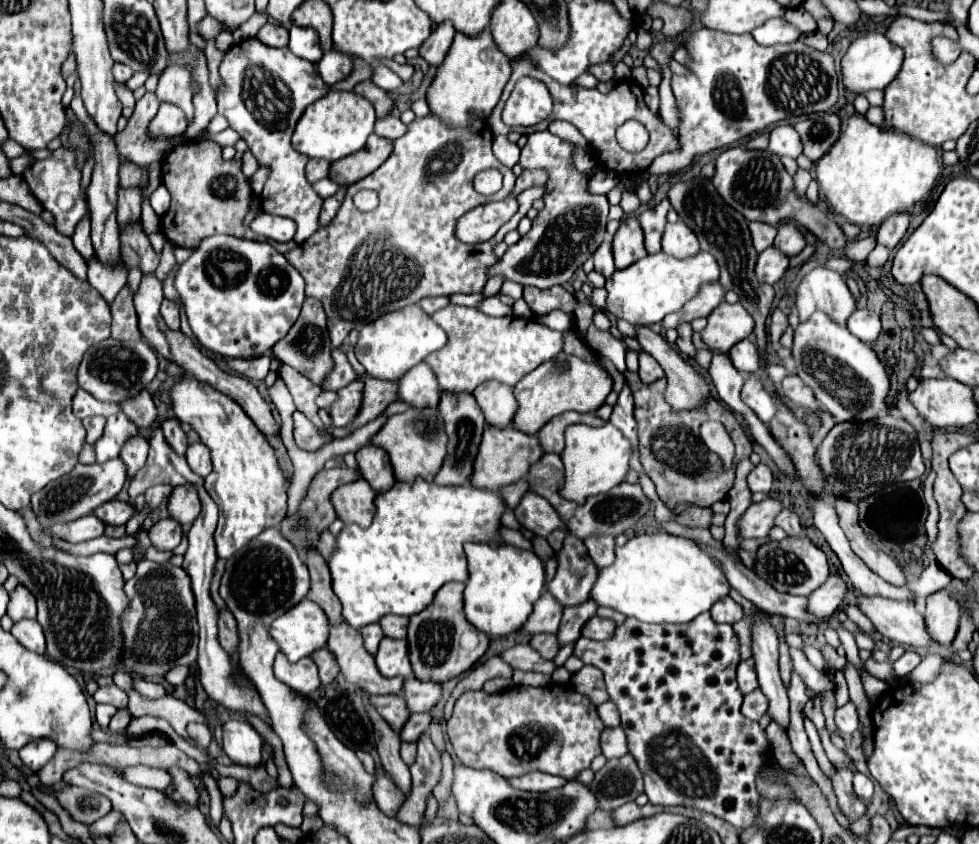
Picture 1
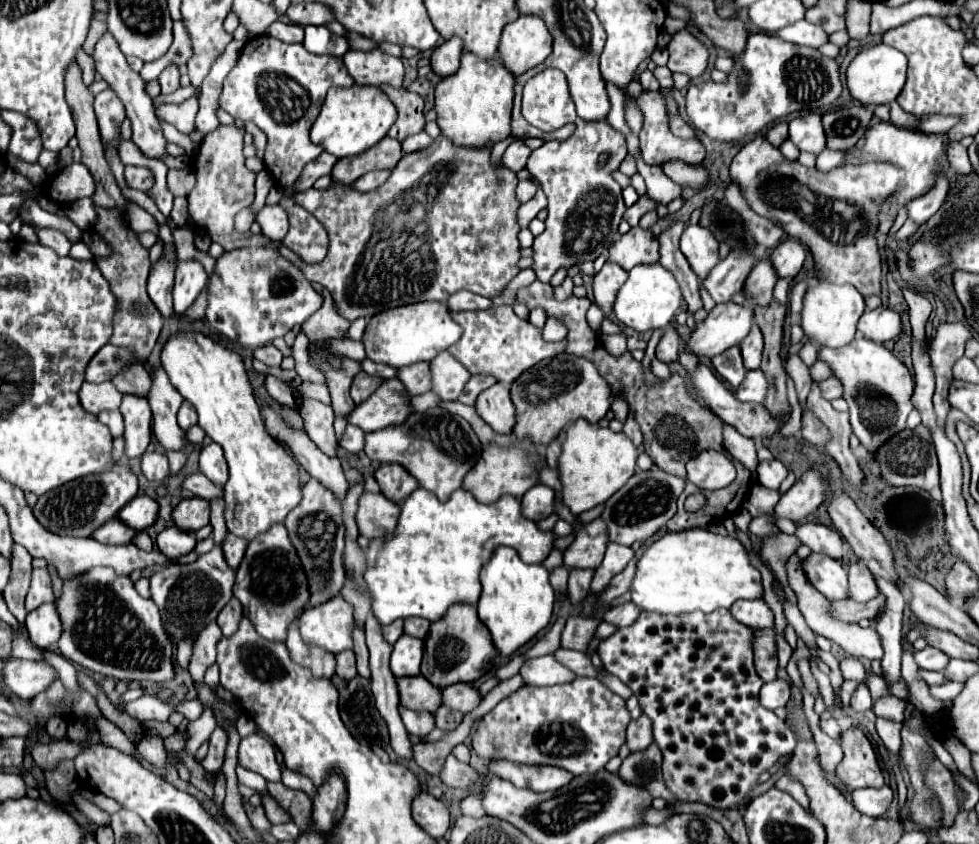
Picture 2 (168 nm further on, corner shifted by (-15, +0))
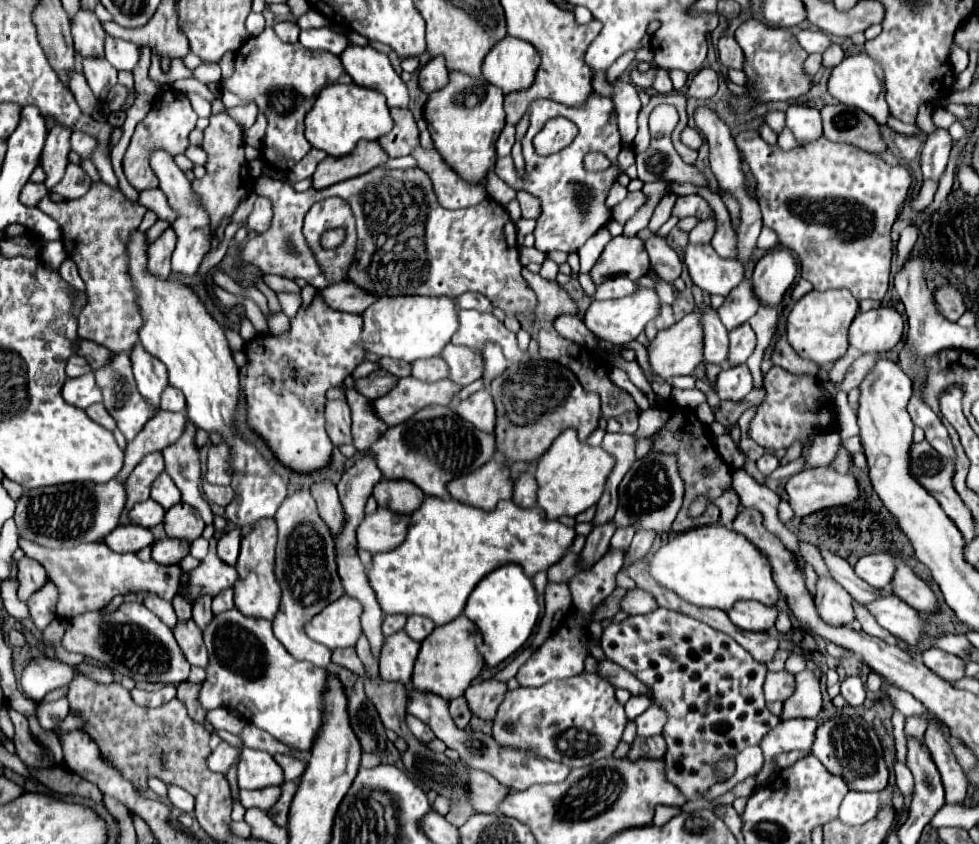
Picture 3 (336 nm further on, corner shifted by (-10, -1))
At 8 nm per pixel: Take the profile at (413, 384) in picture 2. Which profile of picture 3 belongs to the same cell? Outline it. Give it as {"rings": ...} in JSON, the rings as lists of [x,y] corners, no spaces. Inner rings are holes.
{"rings":[[[426,358],[426,360],[418,360],[412,364],[412,376],[424,382],[436,382],[448,376],[448,368],[446,362],[442,358]]]}

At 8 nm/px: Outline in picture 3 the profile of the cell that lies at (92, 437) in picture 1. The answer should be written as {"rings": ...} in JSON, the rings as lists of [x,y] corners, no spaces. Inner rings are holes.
{"rings":[[[100,402],[94,404],[94,406],[88,406],[88,408],[86,408],[86,414],[88,414],[94,422],[102,424],[102,426],[108,428],[108,430],[114,430],[114,428],[116,428],[116,420],[106,412],[106,408],[104,408]]]}

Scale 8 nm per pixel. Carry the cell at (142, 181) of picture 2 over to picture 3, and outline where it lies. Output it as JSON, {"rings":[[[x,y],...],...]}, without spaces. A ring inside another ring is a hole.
{"rings":[[[164,90],[154,98],[154,104],[150,112],[146,114],[146,118],[138,122],[124,156],[124,174],[138,192],[148,190],[148,188],[158,188],[158,178],[150,168],[150,154],[154,150],[166,150],[168,154],[184,154],[188,148],[188,134],[194,130],[196,120],[198,116],[192,110],[190,100],[186,98],[184,92]]]}

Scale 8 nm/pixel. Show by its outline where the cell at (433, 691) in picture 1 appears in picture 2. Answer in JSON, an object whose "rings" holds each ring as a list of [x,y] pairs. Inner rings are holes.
{"rings":[[[455,683],[455,685],[443,687],[441,697],[443,697],[441,701],[445,707],[451,707],[451,709],[461,711],[461,713],[473,711],[481,701],[479,691],[469,683]]]}

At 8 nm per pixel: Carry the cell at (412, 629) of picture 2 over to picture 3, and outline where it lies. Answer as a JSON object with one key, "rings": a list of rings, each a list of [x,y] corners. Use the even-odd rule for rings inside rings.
{"rings":[[[408,616],[404,630],[410,634],[410,638],[414,638],[416,642],[422,642],[434,630],[434,622],[426,616]]]}

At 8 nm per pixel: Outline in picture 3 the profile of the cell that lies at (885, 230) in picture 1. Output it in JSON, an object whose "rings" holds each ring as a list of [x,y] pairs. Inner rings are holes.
{"rings":[[[936,128],[934,132],[930,132],[926,136],[926,144],[922,148],[922,174],[924,174],[924,178],[940,180],[940,176],[948,164],[952,144],[954,144],[954,140],[946,128]]]}

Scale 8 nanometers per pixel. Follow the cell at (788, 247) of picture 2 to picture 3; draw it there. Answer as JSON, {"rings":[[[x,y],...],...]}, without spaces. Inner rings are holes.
{"rings":[[[774,248],[764,254],[750,278],[752,290],[760,306],[778,306],[784,292],[792,286],[796,278],[796,260],[786,248]]]}

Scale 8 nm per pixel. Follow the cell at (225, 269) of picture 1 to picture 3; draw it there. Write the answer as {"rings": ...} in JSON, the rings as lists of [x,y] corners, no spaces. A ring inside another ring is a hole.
{"rings":[[[340,282],[322,290],[322,298],[336,310],[362,314],[378,296],[362,290],[354,282]]]}

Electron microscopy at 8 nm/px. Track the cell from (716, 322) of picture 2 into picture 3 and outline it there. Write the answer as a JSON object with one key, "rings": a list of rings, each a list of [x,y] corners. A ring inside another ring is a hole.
{"rings":[[[696,312],[686,314],[680,322],[676,322],[668,330],[660,330],[646,346],[652,372],[656,376],[660,376],[664,382],[668,382],[674,376],[692,374],[694,368],[704,360],[702,358],[702,346],[704,346],[702,340],[704,340],[704,332],[702,332],[702,324],[700,324],[700,314],[696,314]]]}

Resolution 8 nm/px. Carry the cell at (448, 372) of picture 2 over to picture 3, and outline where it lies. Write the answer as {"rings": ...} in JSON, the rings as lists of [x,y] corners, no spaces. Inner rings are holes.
{"rings":[[[448,344],[442,352],[442,358],[450,366],[450,380],[460,386],[468,386],[474,380],[482,378],[484,372],[484,356],[478,350],[468,346]]]}

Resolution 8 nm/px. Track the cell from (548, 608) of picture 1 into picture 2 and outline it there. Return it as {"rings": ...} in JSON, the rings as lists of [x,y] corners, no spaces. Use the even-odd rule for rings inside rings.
{"rings":[[[587,569],[587,571],[571,571],[567,595],[569,595],[569,601],[571,601],[573,605],[581,605],[583,599],[587,597],[591,577],[593,577],[593,571],[589,571],[589,569]]]}

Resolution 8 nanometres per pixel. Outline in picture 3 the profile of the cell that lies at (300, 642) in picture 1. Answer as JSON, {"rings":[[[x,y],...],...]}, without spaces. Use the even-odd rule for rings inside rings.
{"rings":[[[342,596],[306,624],[306,634],[330,650],[354,646],[362,636],[360,616],[362,604],[350,596]]]}

